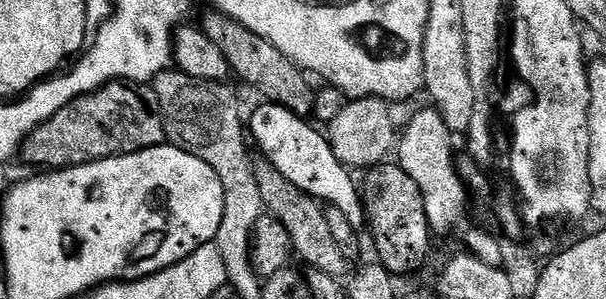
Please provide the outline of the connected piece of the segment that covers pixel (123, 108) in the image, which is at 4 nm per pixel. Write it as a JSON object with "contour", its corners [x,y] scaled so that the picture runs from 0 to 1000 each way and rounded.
{"contour":[[[206,268],[175,274],[158,301],[122,328],[99,375],[73,401],[36,475],[35,538],[71,572],[111,569],[162,542],[168,528],[191,528],[196,515],[223,515],[274,475],[267,378],[246,324],[233,314]]]}

